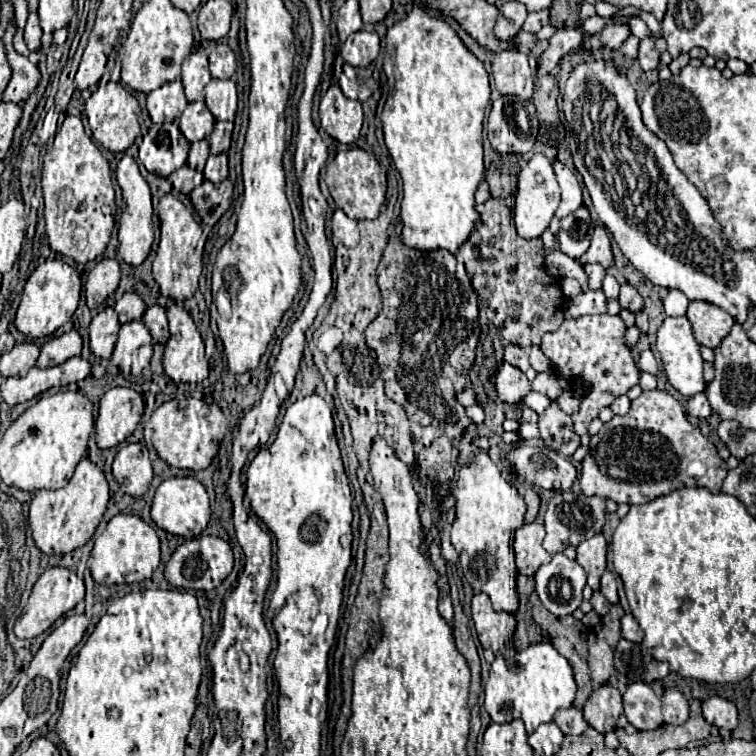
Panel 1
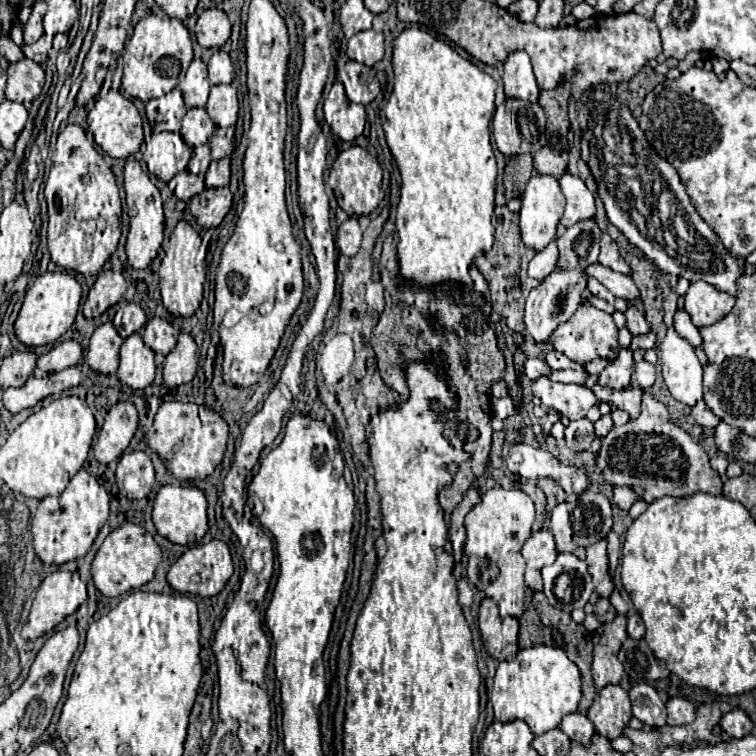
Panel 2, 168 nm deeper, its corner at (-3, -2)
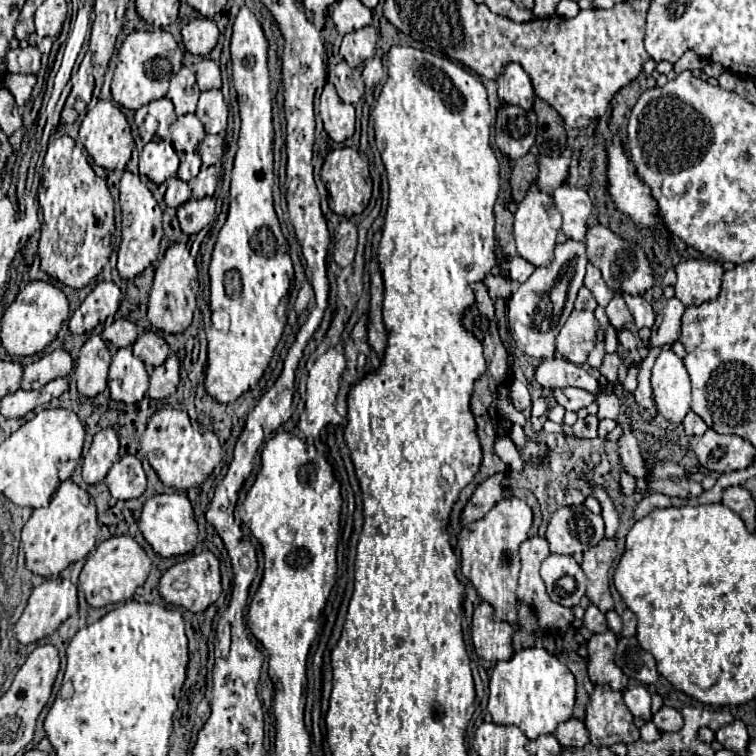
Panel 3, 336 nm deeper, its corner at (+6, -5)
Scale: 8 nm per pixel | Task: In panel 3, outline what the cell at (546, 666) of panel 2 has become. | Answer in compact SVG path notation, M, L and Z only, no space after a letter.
M535 647L523 649L515 653L509 661L497 663L497 667L493 669L493 675L489 681L489 713L493 717L493 723L497 725L517 725L529 739L537 739L539 735L555 733L559 723L569 721L573 715L573 705L575 705L573 673L545 649L535 649Z

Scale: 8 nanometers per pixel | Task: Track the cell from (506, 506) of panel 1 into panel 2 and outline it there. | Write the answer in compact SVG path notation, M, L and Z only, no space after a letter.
M494 486L480 494L480 502L466 514L466 544L464 552L468 556L468 582L472 582L478 590L482 590L488 598L496 600L500 606L500 616L520 618L524 612L524 558L520 554L522 544L532 534L534 522L534 502L522 490L504 490L502 486Z

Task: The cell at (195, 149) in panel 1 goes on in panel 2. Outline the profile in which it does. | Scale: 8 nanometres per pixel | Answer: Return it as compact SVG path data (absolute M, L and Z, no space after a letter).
M209 144L198 146L191 155L187 169L194 175L205 174L211 160L211 149Z

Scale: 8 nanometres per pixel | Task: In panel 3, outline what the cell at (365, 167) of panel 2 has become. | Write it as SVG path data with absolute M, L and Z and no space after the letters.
M343 147L331 151L321 167L321 179L327 187L329 193L329 207L341 215L341 217L351 217L361 213L369 199L371 199L371 175L369 175L369 165L361 159L361 155L355 149Z

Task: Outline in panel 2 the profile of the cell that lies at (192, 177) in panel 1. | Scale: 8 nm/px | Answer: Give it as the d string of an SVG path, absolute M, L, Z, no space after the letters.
M184 170L184 172L180 172L178 176L176 176L176 196L180 198L180 200L184 200L184 202L188 202L192 196L196 196L196 194L200 194L202 190L206 188L205 186L205 176L203 174L190 174L188 170Z

